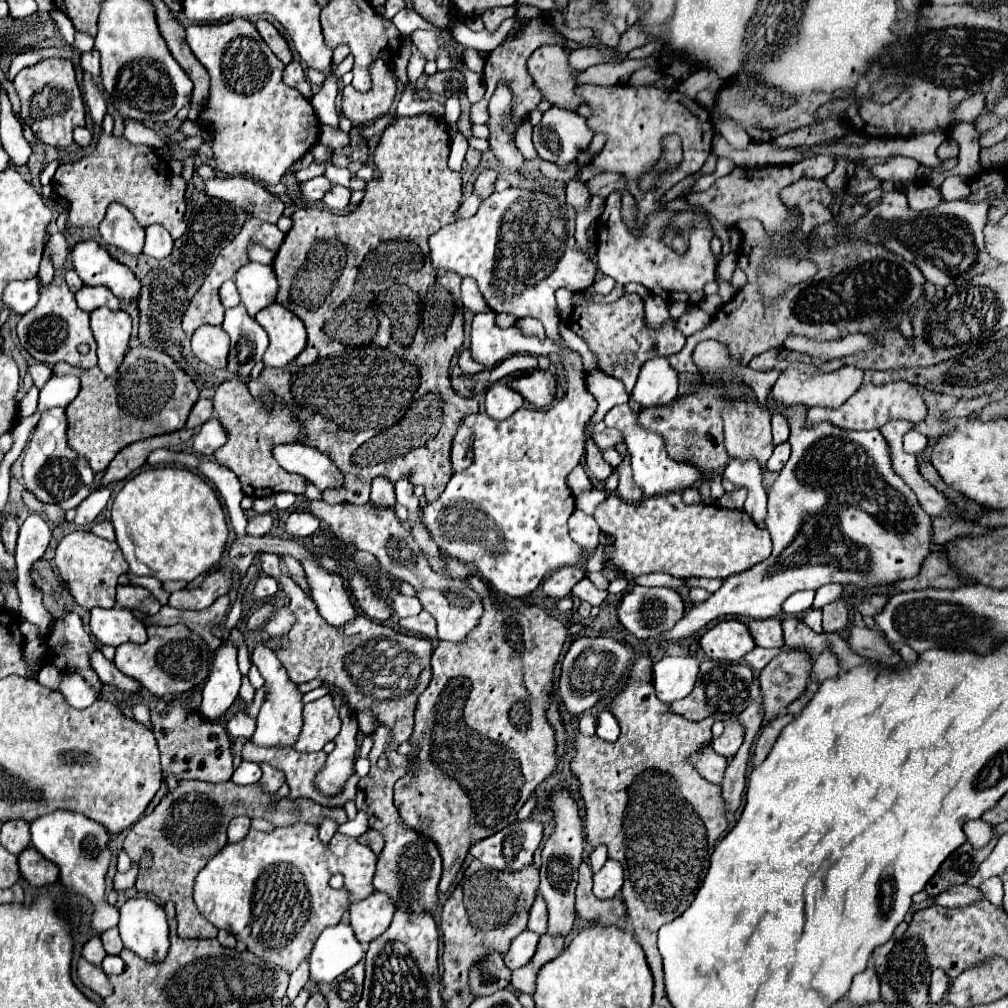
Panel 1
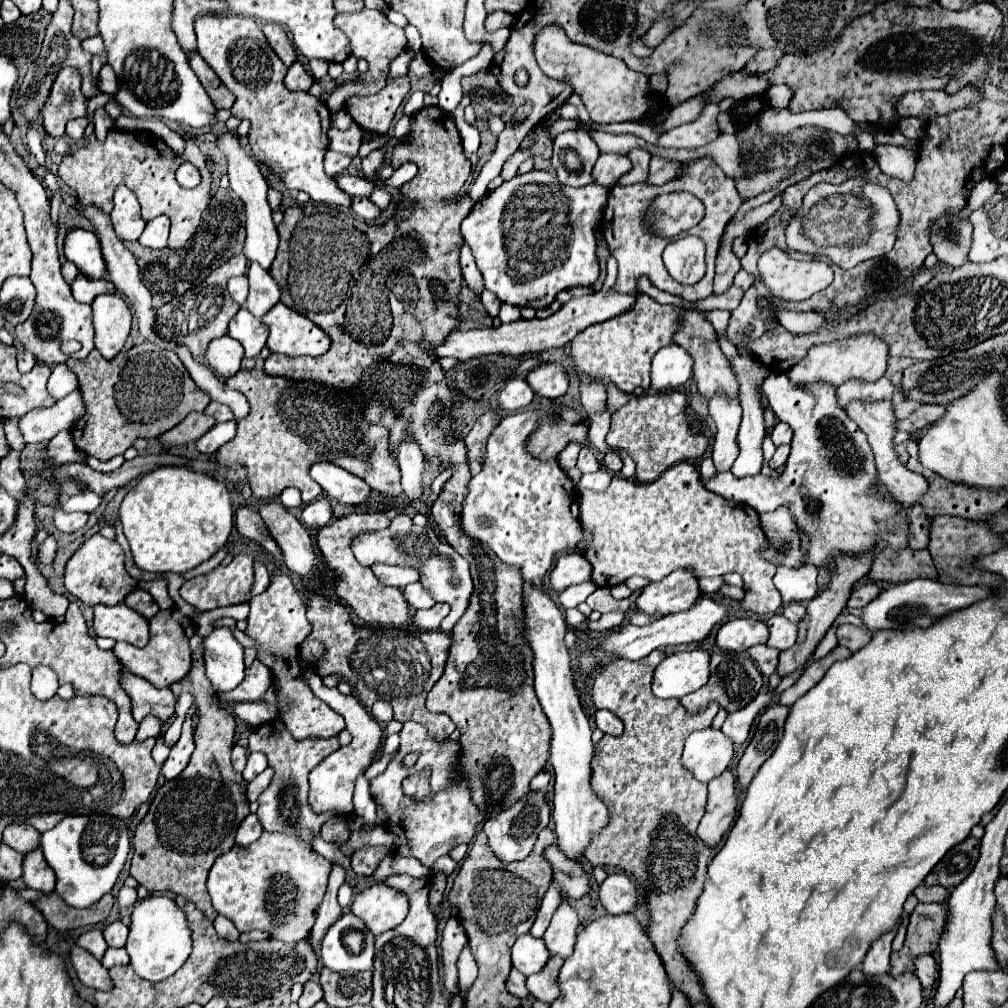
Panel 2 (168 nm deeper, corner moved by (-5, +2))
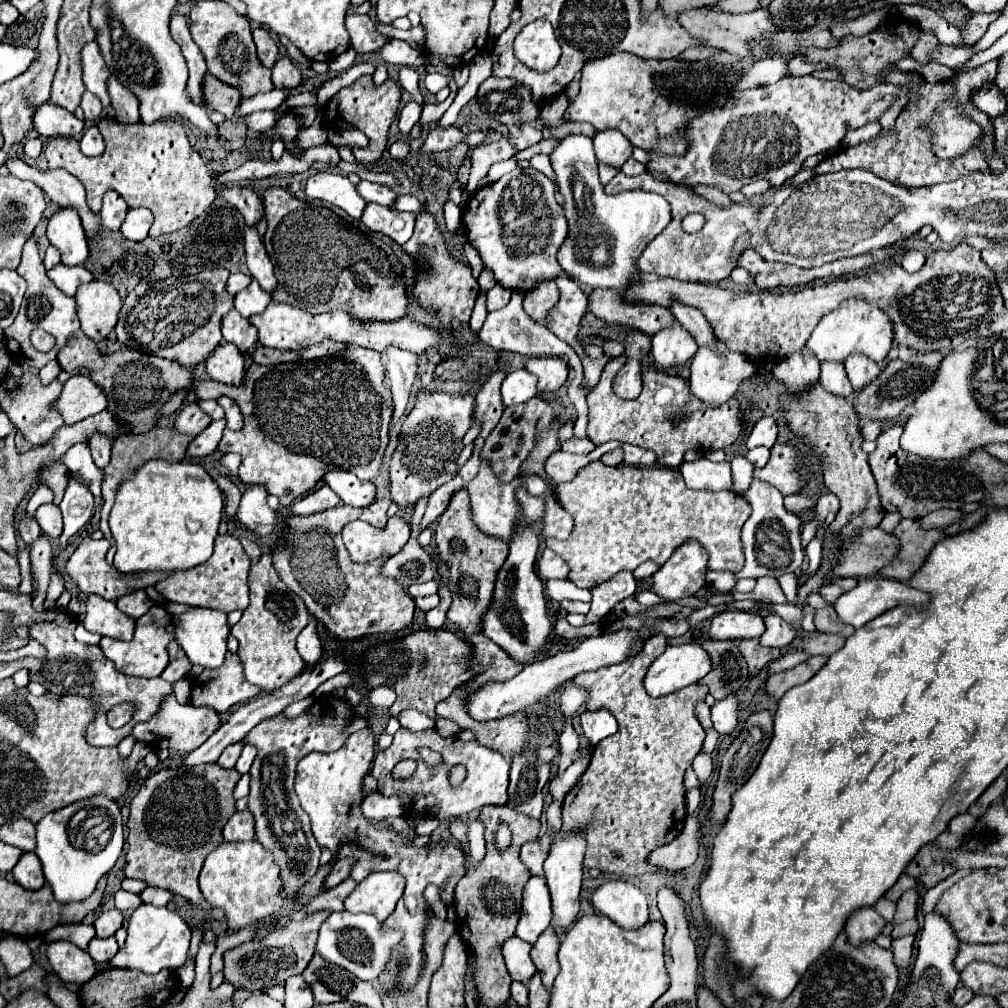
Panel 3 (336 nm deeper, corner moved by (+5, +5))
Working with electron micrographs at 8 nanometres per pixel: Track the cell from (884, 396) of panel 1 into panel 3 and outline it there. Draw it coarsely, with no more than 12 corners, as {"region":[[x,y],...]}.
{"region":[[862,353],[846,357],[848,379],[856,391],[880,373]]}

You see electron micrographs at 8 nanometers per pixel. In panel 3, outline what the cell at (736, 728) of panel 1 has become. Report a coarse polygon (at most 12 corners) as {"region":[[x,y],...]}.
{"region":[[738,699],[714,703],[712,725],[720,735],[736,727]]}

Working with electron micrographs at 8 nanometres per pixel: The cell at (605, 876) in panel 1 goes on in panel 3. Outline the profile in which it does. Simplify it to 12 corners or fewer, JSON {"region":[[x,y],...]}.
{"region":[[608,881],[592,905],[622,929],[648,923],[646,895]]}

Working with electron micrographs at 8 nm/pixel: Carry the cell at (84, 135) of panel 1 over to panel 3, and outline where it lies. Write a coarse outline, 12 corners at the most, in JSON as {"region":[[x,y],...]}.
{"region":[[60,105],[34,113],[42,137],[78,137],[84,123]]}

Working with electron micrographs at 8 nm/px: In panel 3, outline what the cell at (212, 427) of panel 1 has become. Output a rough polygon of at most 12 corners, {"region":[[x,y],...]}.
{"region":[[226,419],[212,421],[188,447],[188,455],[212,455]]}

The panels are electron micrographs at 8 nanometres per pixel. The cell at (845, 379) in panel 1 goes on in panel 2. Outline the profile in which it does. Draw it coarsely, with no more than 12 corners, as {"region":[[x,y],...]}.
{"region":[[874,334],[810,348],[786,374],[800,386],[882,378]]}

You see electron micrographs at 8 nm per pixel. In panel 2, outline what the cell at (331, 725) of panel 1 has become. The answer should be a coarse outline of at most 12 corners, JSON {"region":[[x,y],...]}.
{"region":[[286,574],[250,600],[246,634],[280,688],[296,740],[332,738],[344,718],[312,694],[298,646],[312,626]]}

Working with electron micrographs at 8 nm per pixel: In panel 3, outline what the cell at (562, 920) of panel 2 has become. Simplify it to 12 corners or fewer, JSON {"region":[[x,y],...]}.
{"region":[[546,929],[530,951],[542,975],[542,985],[552,991],[560,971],[560,939]]}

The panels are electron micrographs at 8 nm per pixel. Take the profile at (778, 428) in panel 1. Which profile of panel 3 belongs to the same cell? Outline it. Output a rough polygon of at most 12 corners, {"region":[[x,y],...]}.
{"region":[[762,417],[746,441],[748,449],[776,443],[776,421]]}

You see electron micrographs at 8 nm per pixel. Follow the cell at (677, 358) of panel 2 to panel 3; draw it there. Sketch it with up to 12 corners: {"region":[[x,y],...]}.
{"region":[[680,323],[652,337],[654,365],[676,369],[694,357],[698,343]]}

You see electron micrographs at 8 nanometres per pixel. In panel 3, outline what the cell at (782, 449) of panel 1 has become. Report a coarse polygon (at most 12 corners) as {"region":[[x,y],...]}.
{"region":[[756,447],[744,457],[756,469],[768,463],[770,449]]}

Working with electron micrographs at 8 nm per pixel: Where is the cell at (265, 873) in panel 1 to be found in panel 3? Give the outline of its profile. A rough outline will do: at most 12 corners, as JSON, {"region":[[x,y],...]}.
{"region":[[258,841],[218,845],[200,891],[232,931],[276,913],[280,869]]}

